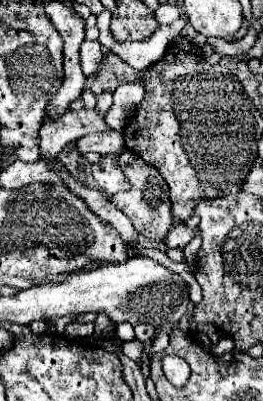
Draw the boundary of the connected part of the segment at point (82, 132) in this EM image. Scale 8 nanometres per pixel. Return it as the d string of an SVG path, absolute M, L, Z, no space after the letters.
M66 110L66 114L62 114L62 118L54 120L54 118L46 118L46 122L40 128L40 154L44 158L56 158L62 148L72 142L78 140L90 132L102 132L108 130L108 126L104 124L104 118L96 114L96 110Z

